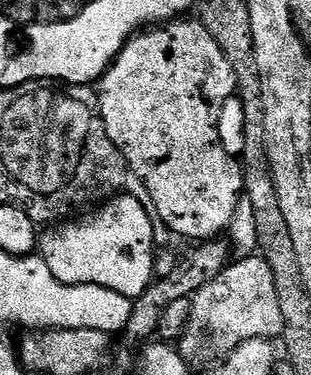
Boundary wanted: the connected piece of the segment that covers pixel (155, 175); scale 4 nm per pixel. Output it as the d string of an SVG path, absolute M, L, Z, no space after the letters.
M173 20L168 24L161 24L156 28L149 28L144 32L134 34L125 43L125 47L118 52L116 60L109 65L105 75L96 83L95 93L97 96L97 109L101 111L101 119L105 125L107 136L111 140L111 144L115 144L117 151L124 156L128 173L140 180L147 188L147 192L151 192L151 200L153 201L152 213L159 219L160 225L166 226L178 239L208 240L224 235L228 231L232 217L235 216L236 205L239 204L243 197L245 189L246 171L234 155L232 158L221 147L221 134L217 131L217 117L221 114L221 105L232 94L234 97L237 90L237 78L233 75L231 64L219 48L219 44L212 38L211 33L207 32L207 28L204 27L203 23L199 20L193 20L193 22L181 21Z

